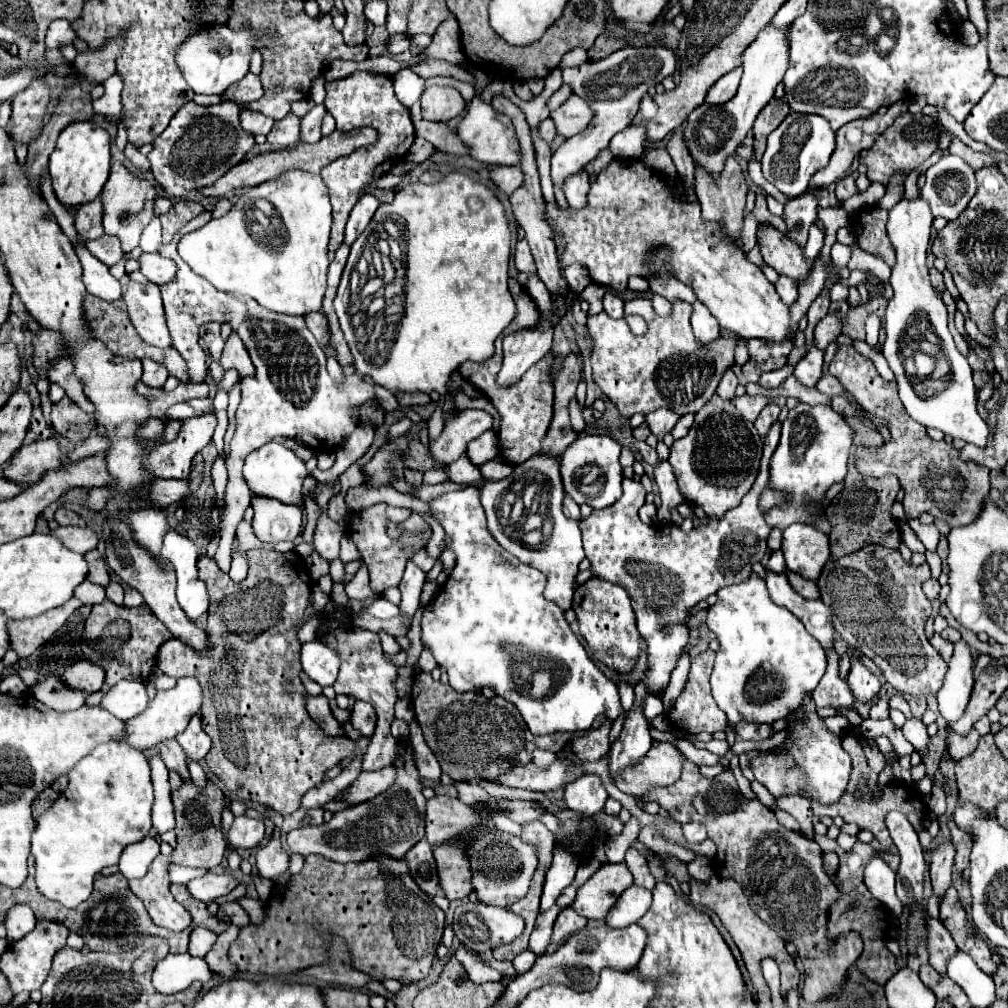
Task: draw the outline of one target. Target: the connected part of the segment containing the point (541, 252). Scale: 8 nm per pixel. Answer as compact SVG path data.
M496 96L496 98L494 98L492 108L498 110L498 112L502 112L502 114L506 114L506 116L512 120L512 124L514 124L514 128L516 128L518 142L520 142L520 156L522 156L522 160L520 160L518 166L520 166L520 170L524 172L524 184L522 184L522 188L518 188L516 192L512 192L512 194L508 196L510 206L512 206L512 212L514 212L514 218L516 218L516 222L524 228L524 232L526 232L526 240L528 240L530 250L532 250L532 256L534 256L534 260L536 260L540 280L546 284L546 288L548 288L550 292L558 292L558 296L568 296L568 284L566 284L566 280L562 278L560 268L558 268L556 246L554 246L554 242L550 240L550 228L548 228L546 220L542 218L542 206L544 206L542 202L544 202L544 198L542 198L542 192L540 192L540 180L538 180L536 158L534 158L534 146L532 146L528 122L526 122L522 110L520 110L518 106L514 106L510 100L502 98L502 96Z

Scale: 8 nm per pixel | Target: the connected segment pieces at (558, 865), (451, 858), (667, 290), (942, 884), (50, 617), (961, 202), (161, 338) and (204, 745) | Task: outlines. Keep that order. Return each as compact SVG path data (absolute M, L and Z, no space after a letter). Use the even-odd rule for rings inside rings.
M554 848L554 862L546 874L546 882L544 882L544 892L542 892L542 900L540 900L540 912L546 912L556 898L560 896L560 892L574 880L576 874L576 858L570 852L562 852L562 848Z
M466 840L450 842L434 848L434 860L438 868L440 888L448 900L466 898L472 892L470 884L470 870L466 858Z
M668 274L668 276L658 276L658 278L648 280L648 282L650 282L650 290L652 290L652 292L668 298L670 302L682 300L682 302L690 302L690 304L692 304L692 302L696 300L694 290L692 290L690 286L682 284L680 280L676 280L674 276L670 276L670 274Z
M948 840L946 844L942 844L934 850L932 864L930 864L932 888L934 888L934 896L938 900L942 900L946 890L952 886L952 866L954 866L954 846Z
M70 598L62 608L54 608L50 612L44 612L42 616L36 616L30 620L8 620L6 628L10 636L10 648L20 658L28 658L56 630L60 630L62 624L68 620L68 616L80 606L82 602L78 598Z
M944 156L926 170L926 184L920 190L934 216L956 220L976 192L974 170L958 156Z
M128 282L128 288L122 300L126 302L130 320L144 342L158 346L158 348L172 346L172 336L166 326L162 298L160 298L160 290L156 284Z
M192 716L188 728L176 736L176 742L184 748L188 760L202 760L210 750L210 736L202 730L200 716Z

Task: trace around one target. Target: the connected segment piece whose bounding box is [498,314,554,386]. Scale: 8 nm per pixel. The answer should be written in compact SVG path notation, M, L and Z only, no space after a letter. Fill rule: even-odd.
M542 314L540 326L520 330L504 338L504 366L498 374L498 384L516 384L522 374L536 364L552 346L552 324Z

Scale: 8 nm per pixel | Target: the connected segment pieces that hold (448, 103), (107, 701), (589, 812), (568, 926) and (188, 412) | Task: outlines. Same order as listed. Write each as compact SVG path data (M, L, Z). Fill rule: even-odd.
M432 86L424 90L420 102L422 102L422 118L432 122L448 122L458 114L462 114L466 106L464 98L456 88L442 88L442 86Z
M120 680L116 686L108 688L102 696L100 706L106 708L120 720L130 720L138 716L148 704L146 686L138 680Z
M586 774L566 786L562 800L564 800L566 808L580 812L584 816L594 816L604 808L606 798L608 798L608 794L606 794L600 778L594 774Z
M570 906L564 908L564 910L558 914L556 922L554 922L552 942L554 942L554 944L560 944L560 942L566 940L570 934L582 930L582 928L586 926L586 922L588 922L588 920L586 920L584 916L580 916L580 914L576 914Z
M176 404L174 408L168 408L166 410L166 418L174 418L174 420L184 420L184 418L190 418L190 416L198 416L200 412L192 410L188 404Z

